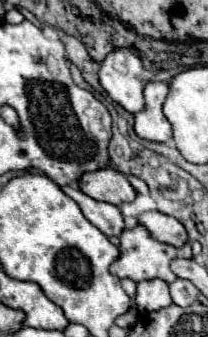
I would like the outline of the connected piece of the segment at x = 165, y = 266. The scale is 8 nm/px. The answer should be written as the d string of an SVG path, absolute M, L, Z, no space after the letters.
M136 226L120 234L120 256L110 266L110 272L118 278L130 278L134 282L162 278L174 282L176 274L170 270L170 262L178 258L178 248L166 246L166 242L154 242L146 234L146 226Z

